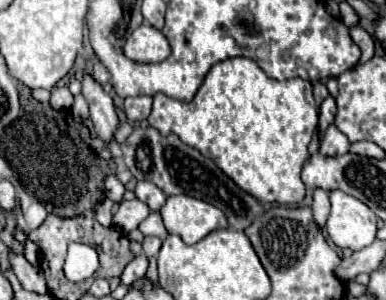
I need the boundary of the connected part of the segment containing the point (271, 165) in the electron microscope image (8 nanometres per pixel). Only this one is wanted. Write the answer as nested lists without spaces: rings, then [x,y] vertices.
[[[229,58],[209,70],[205,82],[189,104],[169,98],[165,94],[155,94],[149,126],[157,128],[161,136],[177,134],[183,144],[199,150],[205,158],[211,158],[241,190],[257,196],[257,200],[277,204],[299,204],[305,198],[301,168],[307,162],[307,148],[317,128],[317,104],[313,100],[311,90],[313,88],[309,80],[291,78],[279,82],[275,78],[269,78],[249,58]]]

